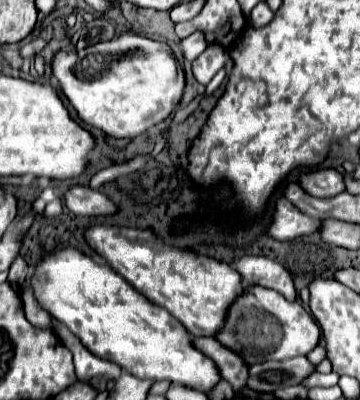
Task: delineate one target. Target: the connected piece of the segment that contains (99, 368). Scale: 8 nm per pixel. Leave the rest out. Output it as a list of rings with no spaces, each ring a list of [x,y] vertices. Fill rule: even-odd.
[[[52,317],[52,325],[58,333],[58,337],[64,341],[64,345],[72,351],[74,355],[74,365],[76,365],[76,373],[78,379],[92,379],[96,375],[108,375],[108,377],[118,377],[120,375],[120,367],[114,365],[112,361],[102,361],[100,357],[94,357],[80,341],[74,333],[70,333],[70,329],[66,325],[62,325],[62,321]]]

